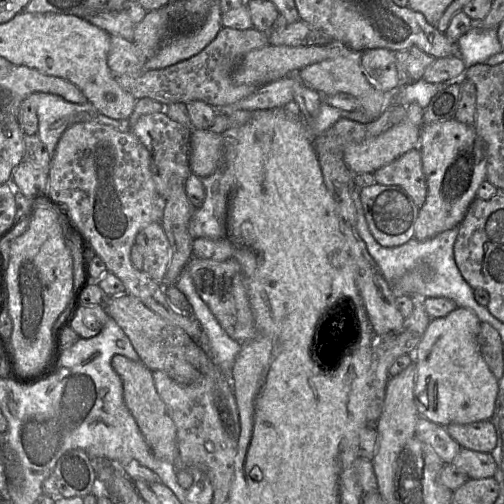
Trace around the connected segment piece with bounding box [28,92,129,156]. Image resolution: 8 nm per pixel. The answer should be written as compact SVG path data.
M35 92L28 97L37 108L38 131L36 135L51 156L64 131L75 123L95 122L118 130L129 129L126 121L104 116L88 101L82 104L72 103L59 95L44 92Z

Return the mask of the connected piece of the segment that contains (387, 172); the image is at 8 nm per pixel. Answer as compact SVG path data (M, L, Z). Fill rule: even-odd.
M417 148L377 169L373 172L373 177L377 184L401 187L417 207L424 204L427 184L422 170L421 154Z

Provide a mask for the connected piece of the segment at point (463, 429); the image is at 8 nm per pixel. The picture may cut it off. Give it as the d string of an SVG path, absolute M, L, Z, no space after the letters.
M490 420L471 424L451 424L446 429L449 435L465 449L491 453L497 445L497 430Z

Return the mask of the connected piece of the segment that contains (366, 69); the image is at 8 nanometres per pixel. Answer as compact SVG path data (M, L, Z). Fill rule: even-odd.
M384 48L368 49L359 54L360 66L367 79L381 92L402 87L399 82L395 53Z

